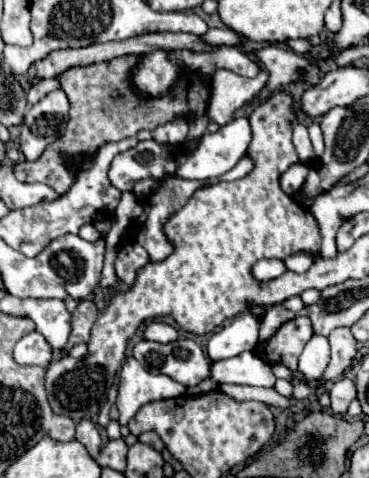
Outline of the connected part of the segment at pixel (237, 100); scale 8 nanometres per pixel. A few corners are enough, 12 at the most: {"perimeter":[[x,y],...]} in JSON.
{"perimeter":[[227,69],[211,79],[209,119],[229,123],[233,113],[267,83]]}

